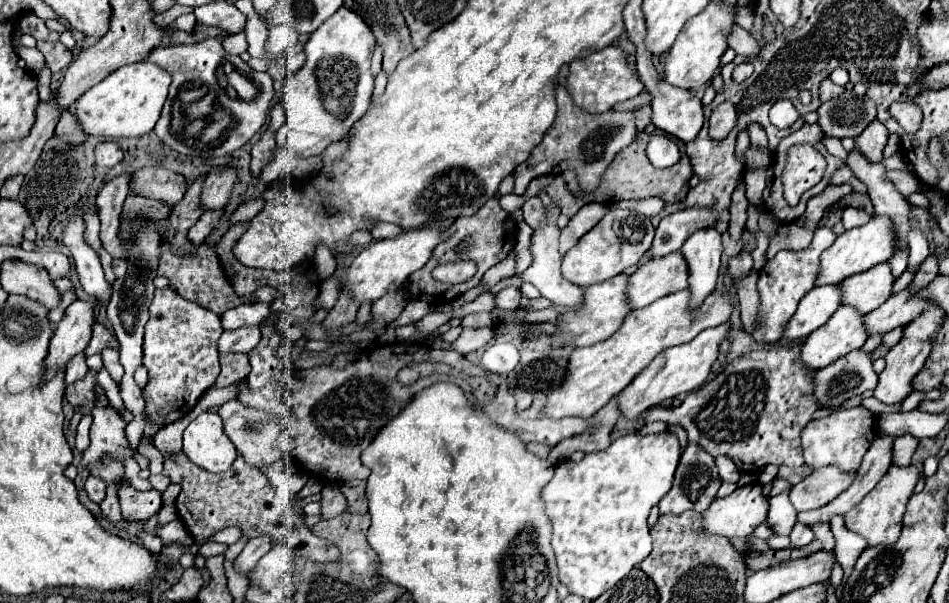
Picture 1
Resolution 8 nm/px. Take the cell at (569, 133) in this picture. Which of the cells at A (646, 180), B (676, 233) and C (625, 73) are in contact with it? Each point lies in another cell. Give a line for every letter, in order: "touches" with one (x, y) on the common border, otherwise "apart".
A: touches (603, 172)
B: apart
C: touches (581, 107)

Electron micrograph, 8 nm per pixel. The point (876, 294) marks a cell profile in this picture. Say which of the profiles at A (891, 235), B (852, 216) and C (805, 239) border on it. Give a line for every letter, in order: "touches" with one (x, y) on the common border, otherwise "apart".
A: touches (865, 270)
B: apart
C: apart

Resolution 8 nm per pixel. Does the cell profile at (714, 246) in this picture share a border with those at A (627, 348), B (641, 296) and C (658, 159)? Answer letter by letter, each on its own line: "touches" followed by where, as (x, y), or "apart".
A: touches (701, 302)
B: touches (687, 267)
C: apart

